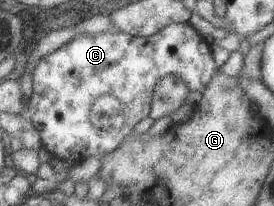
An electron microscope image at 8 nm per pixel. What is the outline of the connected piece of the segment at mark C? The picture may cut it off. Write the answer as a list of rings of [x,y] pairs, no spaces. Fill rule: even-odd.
[[[173,23],[150,37],[133,36],[132,34],[119,30],[97,33],[96,35],[85,33],[81,36],[76,36],[67,44],[62,45],[56,51],[45,55],[38,61],[35,70],[33,70],[34,91],[30,96],[30,101],[28,102],[28,117],[35,123],[37,130],[41,133],[44,146],[51,156],[65,159],[68,164],[78,163],[91,157],[102,157],[105,153],[113,152],[121,146],[122,142],[130,136],[133,130],[135,130],[135,126],[137,126],[141,120],[145,120],[147,116],[150,116],[154,90],[156,89],[159,80],[161,80],[164,76],[172,74],[179,75],[190,84],[193,91],[197,90],[203,94],[207,85],[210,84],[211,79],[214,78],[219,70],[220,67],[217,66],[217,62],[215,62],[215,58],[213,58],[211,46],[207,44],[205,36],[195,30],[190,23]],[[105,94],[111,95],[113,98],[117,98],[122,106],[120,108],[103,108],[103,106],[101,106],[101,100],[105,98]]]

